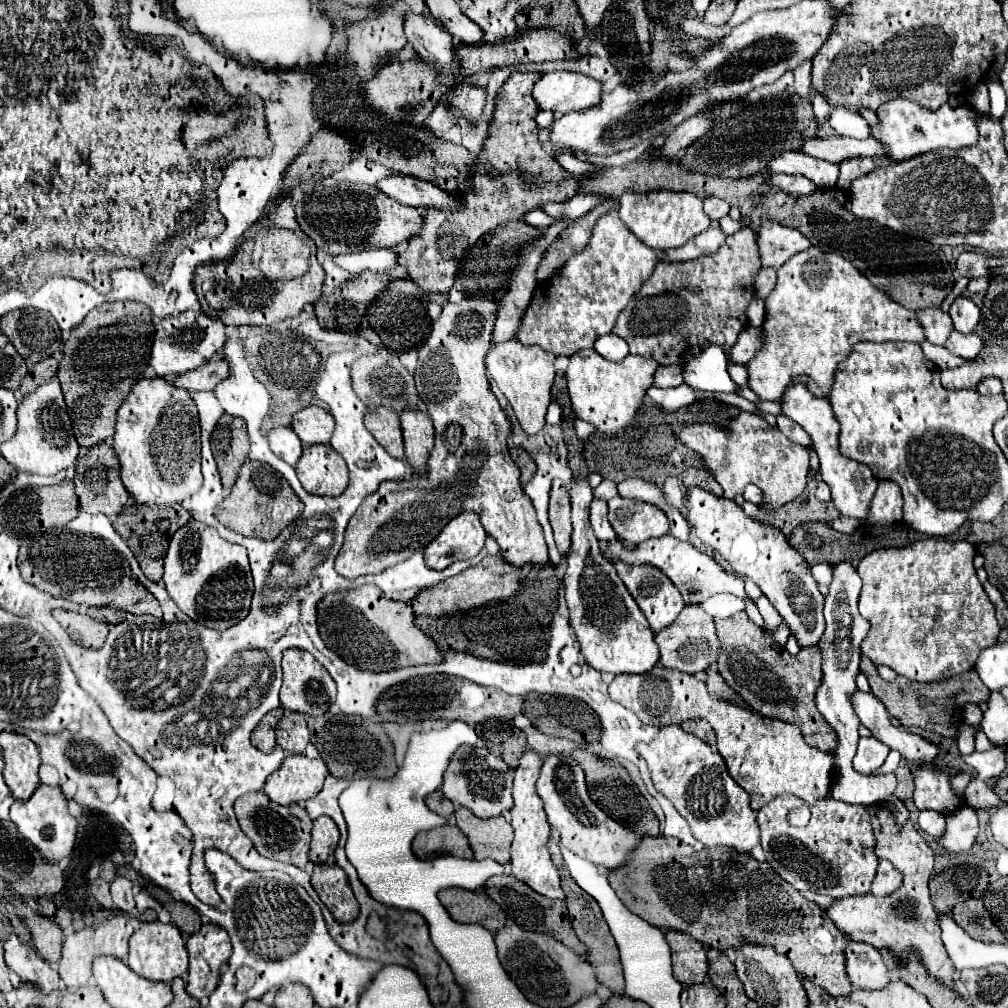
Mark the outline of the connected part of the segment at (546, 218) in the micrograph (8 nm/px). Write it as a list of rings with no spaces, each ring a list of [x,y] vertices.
[[[533,210],[533,212],[531,212],[531,214],[527,214],[523,220],[525,220],[527,224],[531,224],[531,226],[539,228],[539,230],[547,230],[547,226],[551,226],[551,222],[557,222],[553,216],[545,214],[543,210]]]

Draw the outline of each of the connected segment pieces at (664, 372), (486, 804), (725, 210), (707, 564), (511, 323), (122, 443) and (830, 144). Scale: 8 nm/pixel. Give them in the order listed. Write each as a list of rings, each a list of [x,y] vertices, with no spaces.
[[[659,366],[655,372],[655,386],[660,388],[673,388],[683,384],[681,366]]]
[[[463,744],[463,746],[459,746],[459,750],[455,750],[455,754],[445,770],[441,792],[451,802],[469,808],[475,816],[491,818],[491,816],[499,816],[511,808],[511,804],[513,804],[511,782],[513,782],[513,768],[509,768],[503,762],[503,758],[499,758],[497,754],[493,754],[489,750],[477,750],[469,744]]]
[[[705,198],[705,214],[711,218],[711,220],[721,220],[723,216],[729,214],[729,204],[725,200],[719,200],[719,198]]]
[[[671,534],[659,536],[659,538],[649,538],[647,542],[641,542],[635,548],[627,548],[621,542],[613,542],[613,544],[605,546],[605,556],[623,560],[627,564],[651,564],[651,566],[663,570],[669,576],[669,580],[679,588],[685,604],[701,604],[709,596],[723,594],[723,592],[729,592],[739,598],[749,598],[749,595],[745,594],[745,590],[743,590],[741,578],[725,572],[711,556],[707,556],[705,552],[699,552],[693,544],[673,538]]]
[[[563,216],[557,224],[553,224],[553,226],[547,230],[547,234],[543,234],[541,240],[537,240],[537,242],[533,242],[531,246],[523,248],[523,256],[519,258],[519,264],[517,264],[517,268],[515,268],[515,272],[513,272],[511,282],[509,282],[509,292],[503,296],[503,300],[501,300],[501,304],[499,304],[497,322],[495,322],[495,332],[493,332],[493,344],[507,342],[507,340],[515,338],[515,334],[517,334],[517,330],[519,330],[519,326],[521,326],[523,314],[525,314],[525,310],[527,310],[527,306],[529,306],[529,302],[531,302],[531,298],[533,298],[533,294],[535,294],[535,288],[537,288],[537,280],[535,280],[537,264],[541,262],[541,256],[543,256],[545,248],[557,238],[557,234],[559,234],[565,226],[567,226],[567,218]]]
[[[161,376],[143,378],[131,388],[125,402],[117,410],[113,448],[121,460],[121,480],[133,494],[137,504],[165,506],[173,502],[183,502],[187,496],[193,494],[193,450],[201,454],[199,432],[199,414],[187,390],[179,390],[177,386],[173,386],[173,382]]]
[[[845,136],[815,138],[815,140],[807,140],[801,146],[801,152],[809,154],[813,158],[835,162],[835,164],[839,164],[847,158],[855,158],[855,156],[889,160],[887,150],[883,150],[883,142],[875,142],[875,138],[871,138],[871,136],[865,140],[855,140],[855,138],[845,138]]]

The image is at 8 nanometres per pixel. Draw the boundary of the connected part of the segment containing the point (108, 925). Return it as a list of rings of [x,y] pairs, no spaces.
[[[121,912],[109,916],[101,922],[95,922],[93,926],[85,926],[79,932],[73,932],[71,936],[65,938],[65,944],[63,944],[63,954],[61,954],[61,960],[57,964],[59,976],[63,978],[63,982],[67,986],[73,986],[73,988],[85,986],[91,978],[93,958],[101,956],[101,954],[109,954],[109,956],[115,956],[115,958],[125,958],[127,956],[127,940],[129,940],[131,934],[133,934],[133,926],[129,922],[129,916],[121,914]]]

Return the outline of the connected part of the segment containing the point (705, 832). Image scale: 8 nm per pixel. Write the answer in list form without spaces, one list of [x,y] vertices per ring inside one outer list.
[[[663,726],[653,742],[643,748],[651,780],[667,800],[689,822],[693,836],[703,846],[729,846],[737,852],[751,852],[759,844],[759,824],[749,808],[749,794],[729,778],[723,756],[681,726]]]

